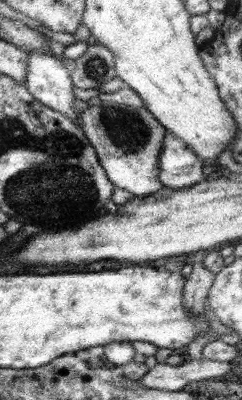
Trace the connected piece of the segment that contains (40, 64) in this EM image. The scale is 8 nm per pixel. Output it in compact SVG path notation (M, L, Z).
M31 51L27 57L25 85L28 91L50 109L63 113L79 128L81 110L74 107L77 100L73 94L74 84L69 70L53 53Z

